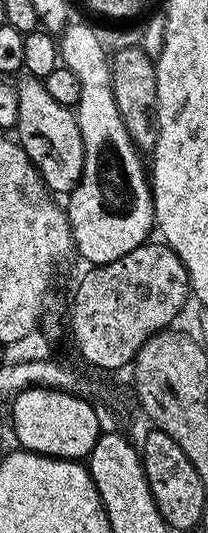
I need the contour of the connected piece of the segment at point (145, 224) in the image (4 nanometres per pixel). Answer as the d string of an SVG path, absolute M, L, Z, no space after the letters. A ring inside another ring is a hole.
M89 65L85 69L85 88L81 90L75 112L79 131L83 139L83 175L81 182L68 194L67 216L73 232L73 247L76 256L89 261L90 266L106 265L150 240L149 232L154 232L153 191L150 178L147 176L147 165L141 162L142 150L131 139L127 127L119 113L119 107L113 98L111 88L111 69L97 69Z

